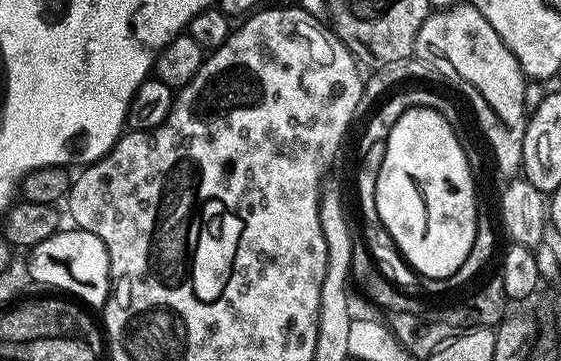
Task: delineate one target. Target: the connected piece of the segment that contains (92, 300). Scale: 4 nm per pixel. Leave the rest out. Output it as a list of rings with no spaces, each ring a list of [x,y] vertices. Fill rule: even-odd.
[[[64,227],[59,233],[50,235],[50,239],[42,239],[42,243],[31,246],[30,253],[28,275],[35,284],[37,281],[40,285],[49,285],[52,288],[49,290],[71,295],[88,307],[103,307],[107,303],[112,287],[110,259],[98,235],[90,235],[85,229]]]

